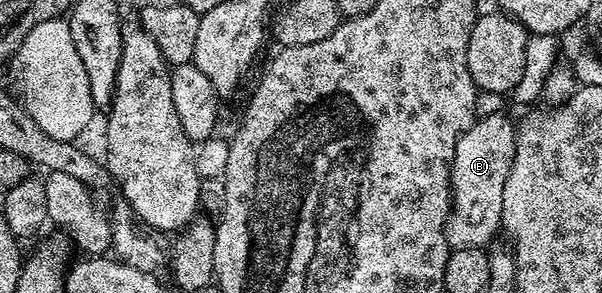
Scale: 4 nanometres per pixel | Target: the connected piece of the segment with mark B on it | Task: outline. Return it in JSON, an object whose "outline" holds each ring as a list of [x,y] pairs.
{"outline":[[[504,113],[479,116],[470,129],[462,133],[454,149],[452,209],[444,227],[449,248],[487,248],[496,231],[498,235],[501,230],[502,189],[506,189],[506,177],[510,177],[510,169],[514,165],[518,130],[517,124],[511,123],[506,116]]]}

